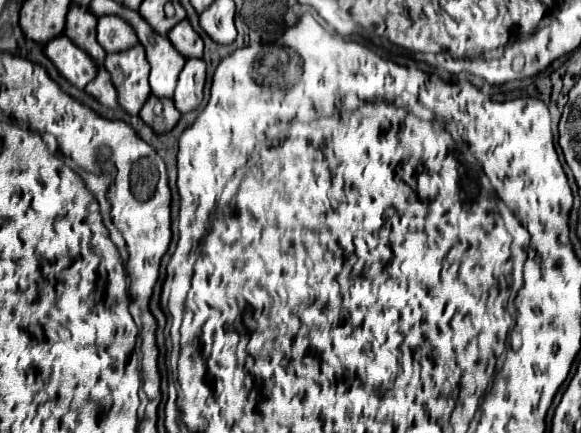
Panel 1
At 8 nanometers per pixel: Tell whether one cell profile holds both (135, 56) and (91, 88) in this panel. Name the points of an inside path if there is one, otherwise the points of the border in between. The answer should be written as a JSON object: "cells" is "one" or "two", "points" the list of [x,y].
{"cells":"two","points":[[103,66],[108,70],[108,73],[110,73],[111,82],[114,84],[117,93],[119,109]]}

